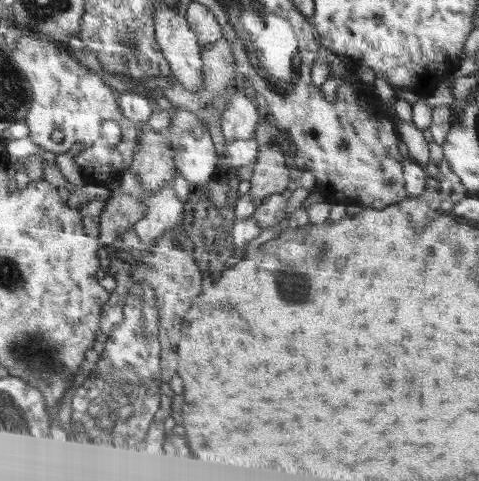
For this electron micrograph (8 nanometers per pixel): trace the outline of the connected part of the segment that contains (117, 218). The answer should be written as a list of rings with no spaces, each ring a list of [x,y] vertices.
[[[117,192],[106,201],[100,214],[100,239],[105,247],[112,248],[120,240],[120,235],[132,229],[145,217],[147,205],[141,198]]]

